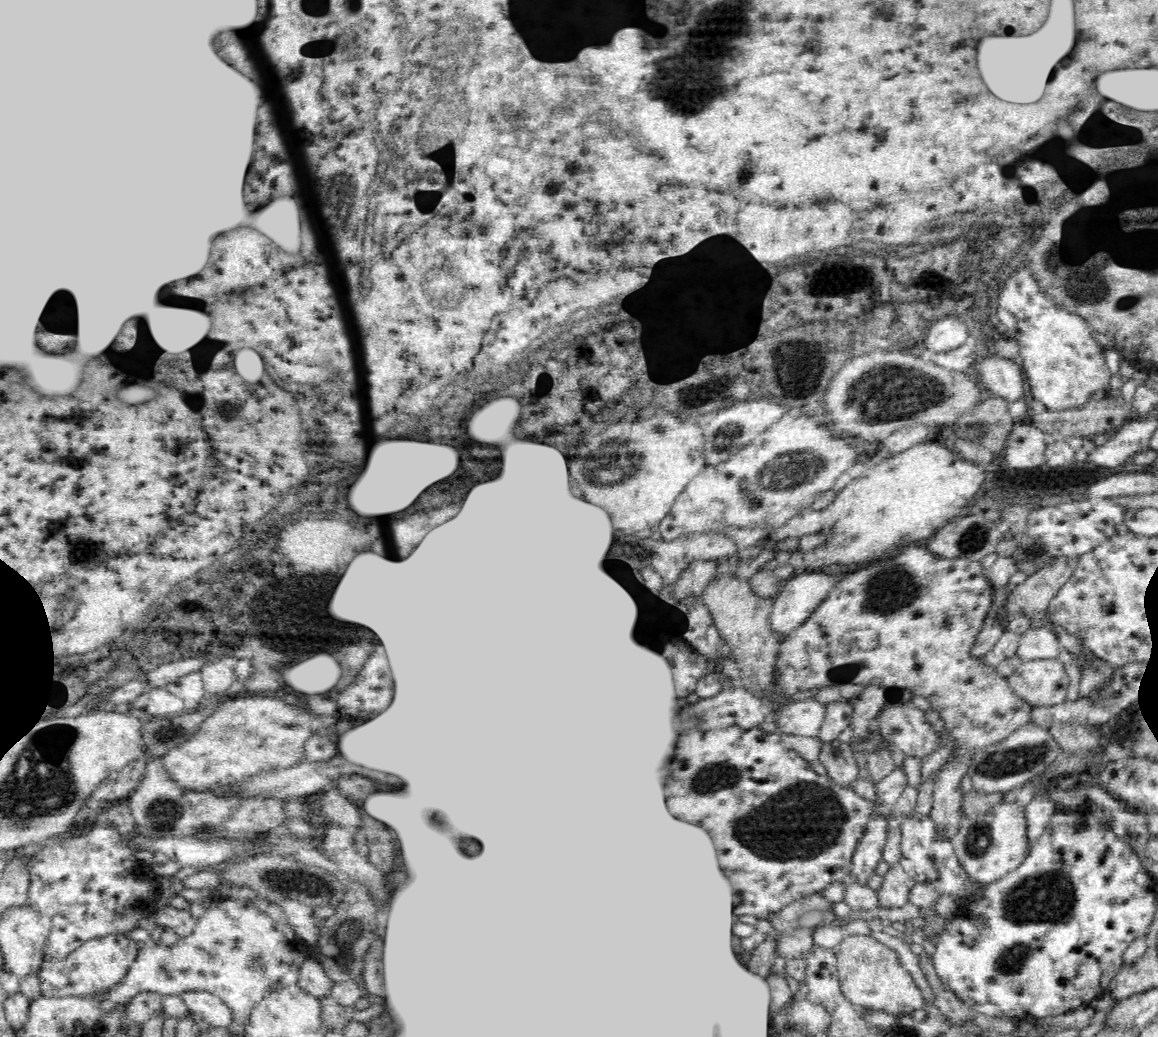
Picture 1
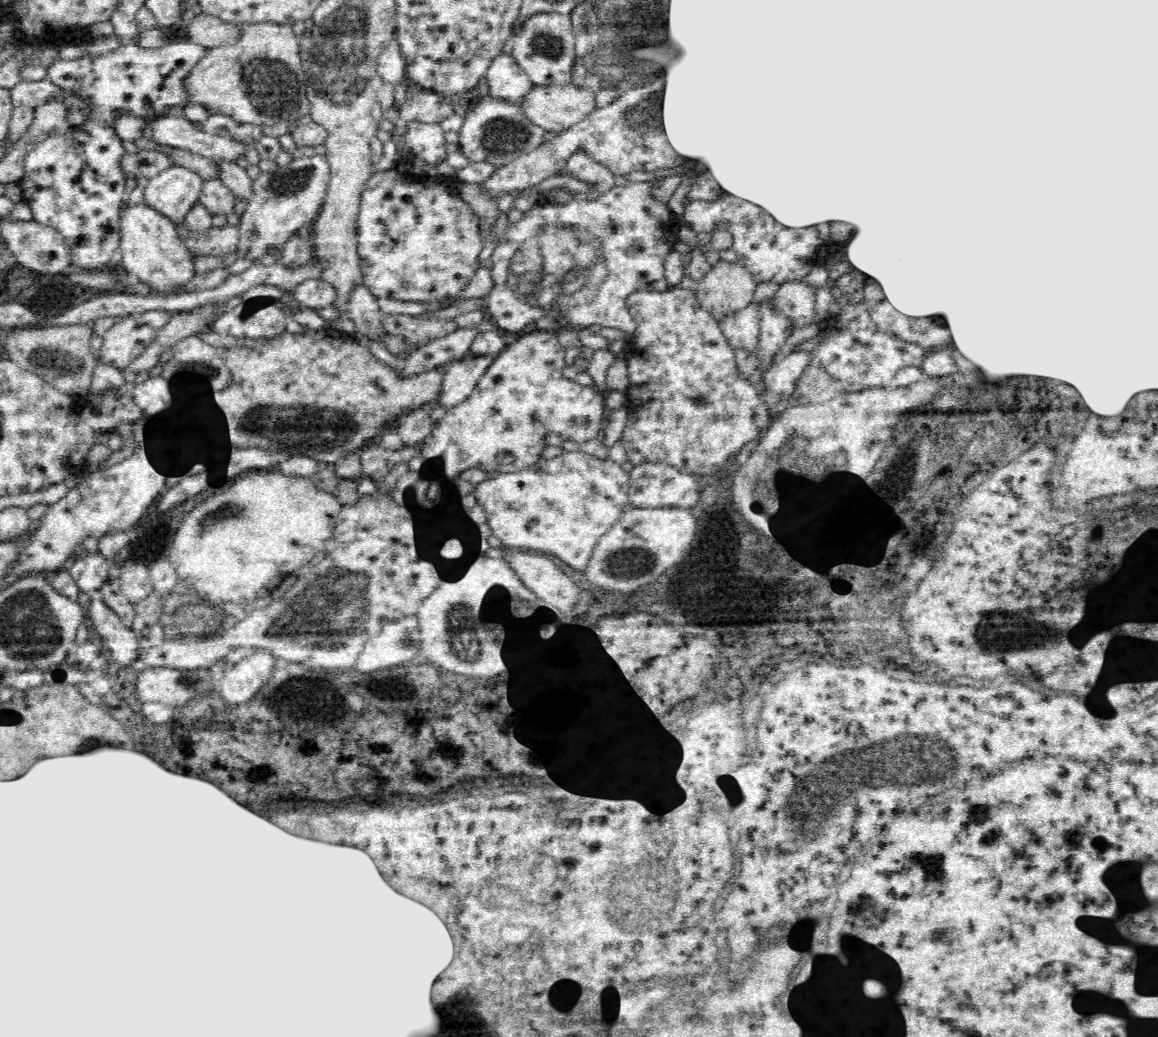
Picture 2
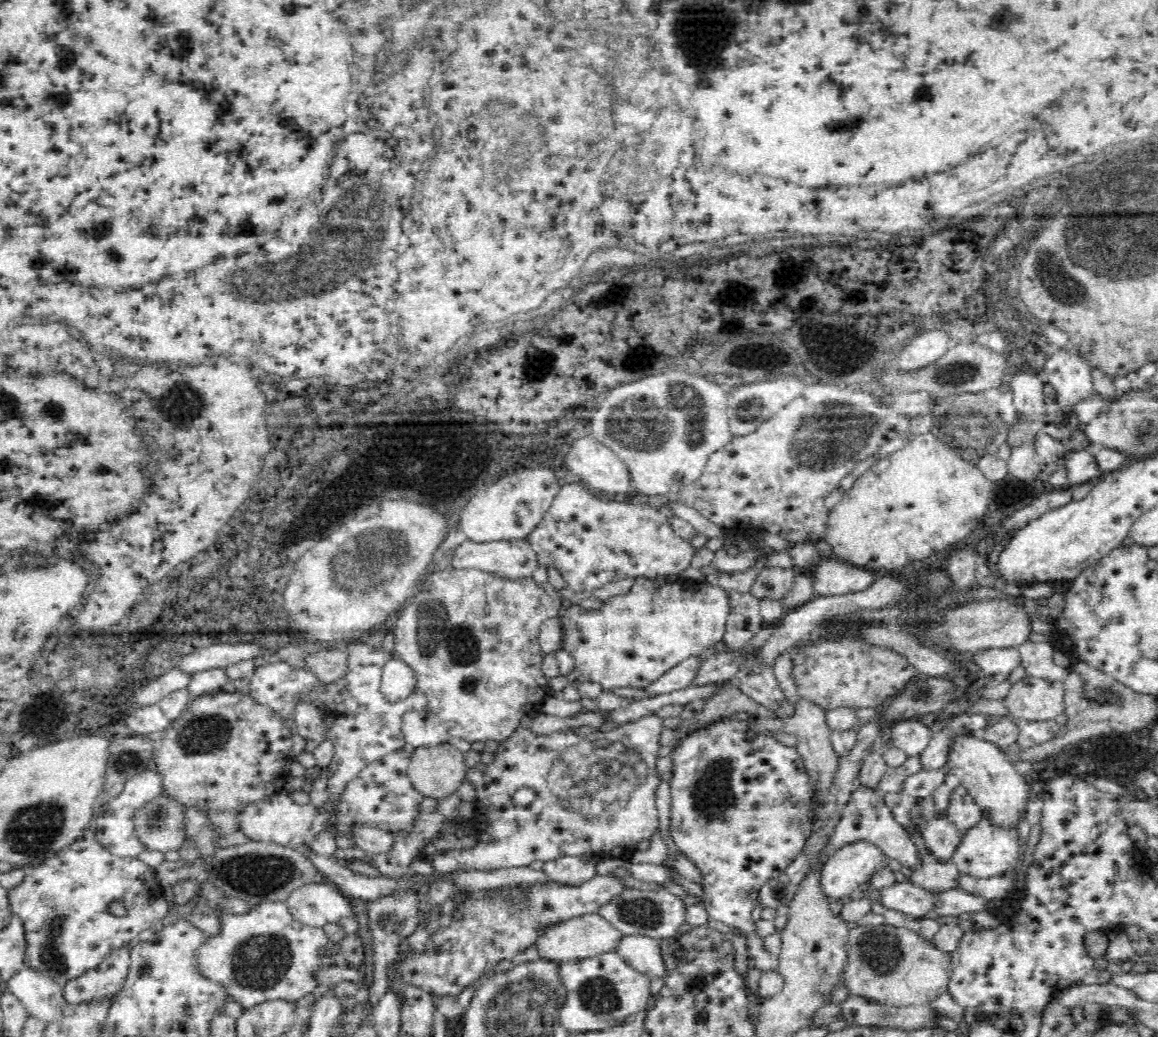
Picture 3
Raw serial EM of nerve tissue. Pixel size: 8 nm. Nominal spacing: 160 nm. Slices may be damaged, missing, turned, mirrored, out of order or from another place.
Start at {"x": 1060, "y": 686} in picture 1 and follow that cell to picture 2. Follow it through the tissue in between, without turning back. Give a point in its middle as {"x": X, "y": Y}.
{"x": 120, "y": 345}

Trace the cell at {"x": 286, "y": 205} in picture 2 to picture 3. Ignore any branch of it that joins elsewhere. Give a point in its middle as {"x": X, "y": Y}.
{"x": 840, "y": 877}

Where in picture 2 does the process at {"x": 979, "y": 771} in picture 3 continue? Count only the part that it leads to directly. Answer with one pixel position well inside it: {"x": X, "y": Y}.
{"x": 150, "y": 247}

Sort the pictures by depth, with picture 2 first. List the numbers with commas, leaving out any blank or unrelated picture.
2, 3, 1

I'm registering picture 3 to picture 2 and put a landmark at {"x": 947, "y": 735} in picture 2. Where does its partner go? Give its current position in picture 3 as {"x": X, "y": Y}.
{"x": 213, "y": 299}

